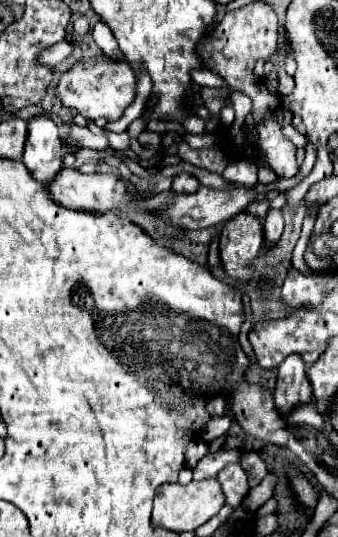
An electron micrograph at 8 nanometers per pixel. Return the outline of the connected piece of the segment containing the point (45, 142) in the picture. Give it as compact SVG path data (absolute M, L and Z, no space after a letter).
M34 116L28 120L28 136L22 162L38 182L48 182L62 166L62 140L58 124L50 116Z

